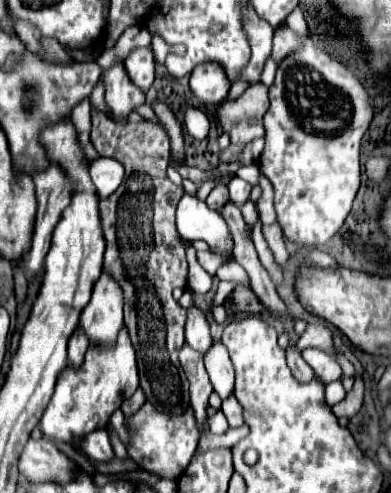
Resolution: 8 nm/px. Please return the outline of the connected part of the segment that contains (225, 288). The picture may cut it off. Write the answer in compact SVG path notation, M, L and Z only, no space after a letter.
M220 281L213 300L213 307L223 305L227 296L237 285L228 281Z

